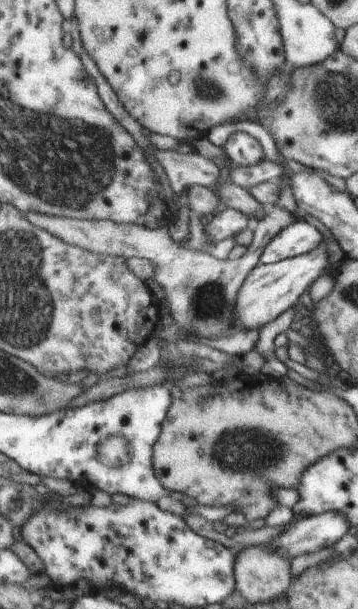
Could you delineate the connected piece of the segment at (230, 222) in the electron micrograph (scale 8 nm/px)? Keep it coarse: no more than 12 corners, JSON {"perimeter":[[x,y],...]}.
{"perimeter":[[222,207],[205,227],[212,241],[252,227],[250,216]]}

